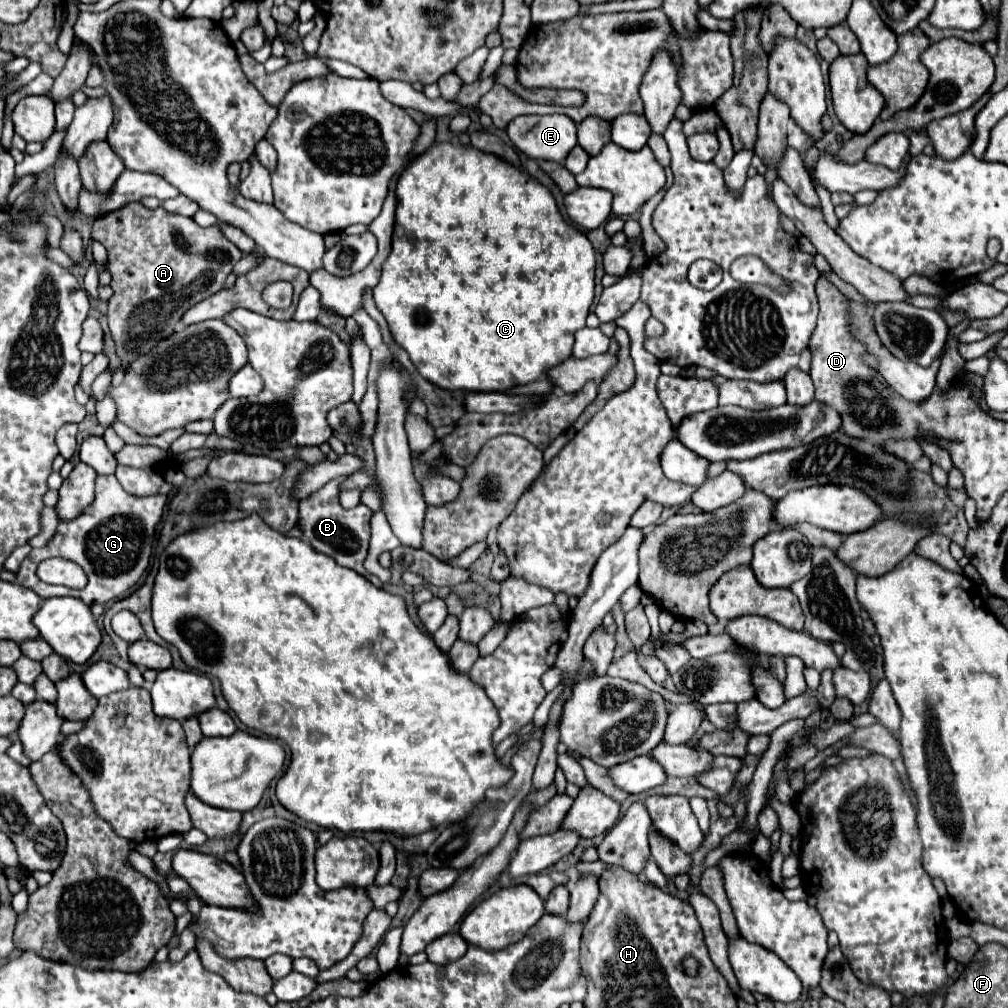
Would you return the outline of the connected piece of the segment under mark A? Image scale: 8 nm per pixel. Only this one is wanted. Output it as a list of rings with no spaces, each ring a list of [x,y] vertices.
[[[129,203],[123,209],[95,219],[91,227],[91,239],[99,241],[109,253],[107,271],[111,273],[111,287],[115,293],[109,299],[107,323],[115,341],[115,353],[125,365],[141,355],[147,355],[161,339],[167,339],[167,335],[175,333],[181,315],[189,307],[223,289],[233,265],[243,257],[243,253],[229,239],[225,239],[217,225],[203,229],[191,217],[167,213],[163,207],[147,209],[141,203]]]

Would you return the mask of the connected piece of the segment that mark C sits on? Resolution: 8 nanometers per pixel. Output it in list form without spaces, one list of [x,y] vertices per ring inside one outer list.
[[[449,141],[433,143],[427,151],[415,155],[399,173],[397,187],[397,213],[395,213],[395,229],[393,229],[393,249],[383,263],[383,275],[379,285],[373,289],[373,299],[377,309],[385,315],[389,323],[389,331],[393,339],[403,347],[411,361],[415,363],[421,377],[443,389],[461,389],[461,391],[499,391],[517,385],[525,385],[529,381],[537,381],[545,377],[547,369],[555,367],[571,357],[573,335],[575,331],[585,327],[585,319],[590,313],[595,289],[595,251],[585,233],[577,231],[561,217],[551,191],[535,181],[531,175],[511,165],[503,157],[493,153],[485,153],[471,145],[453,145]]]

